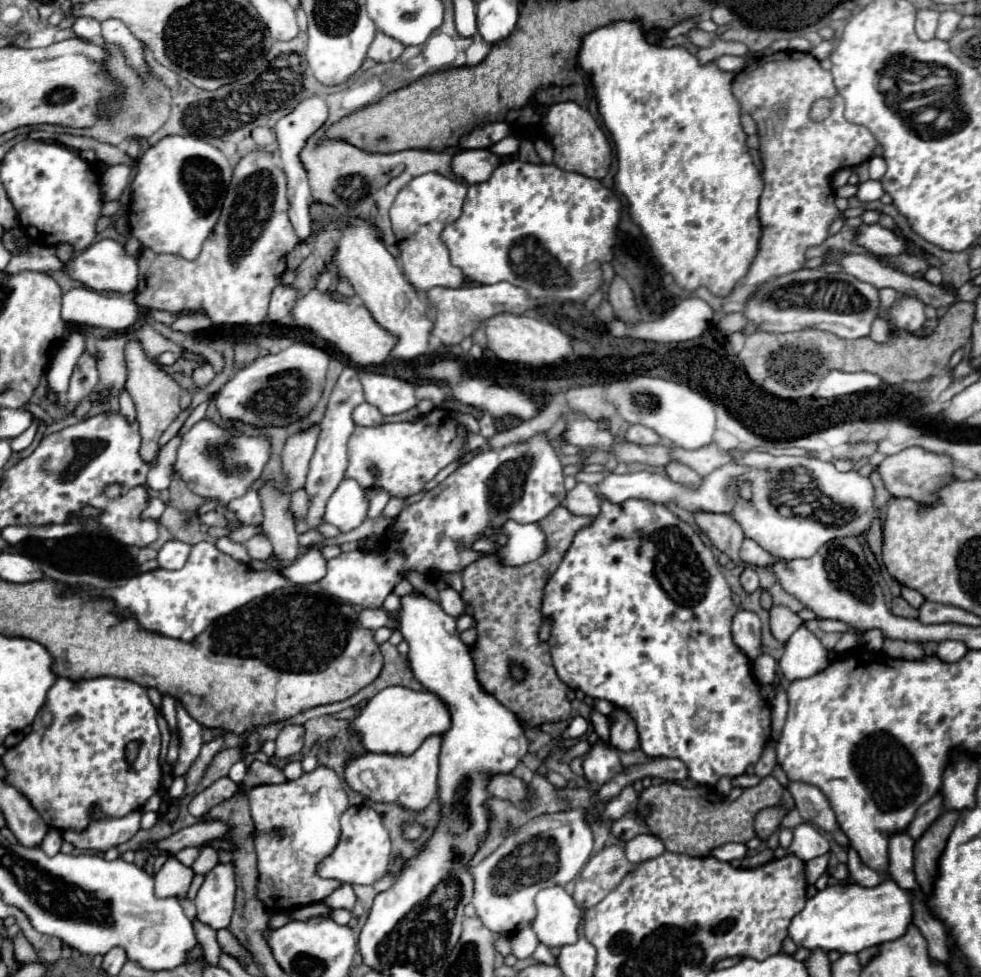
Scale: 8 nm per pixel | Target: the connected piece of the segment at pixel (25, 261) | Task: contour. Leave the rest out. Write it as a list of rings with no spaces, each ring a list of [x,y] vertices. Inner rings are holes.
[[[32,245],[26,251],[14,255],[6,267],[8,273],[18,273],[18,271],[42,271],[42,273],[54,273],[60,271],[64,261],[56,255],[54,247],[44,247],[44,245]]]

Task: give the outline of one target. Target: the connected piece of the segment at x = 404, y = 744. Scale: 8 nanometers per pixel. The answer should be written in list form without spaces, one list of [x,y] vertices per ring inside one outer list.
[[[386,687],[368,699],[364,707],[358,707],[350,721],[348,733],[360,737],[362,747],[370,753],[412,755],[424,739],[430,735],[442,735],[446,729],[450,729],[450,713],[438,697],[428,691],[414,691],[408,687]]]

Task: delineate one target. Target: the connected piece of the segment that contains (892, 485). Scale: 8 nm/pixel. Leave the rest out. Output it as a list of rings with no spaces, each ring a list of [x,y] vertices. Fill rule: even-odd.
[[[910,447],[910,449],[896,453],[896,455],[890,455],[876,469],[878,469],[886,489],[894,497],[910,497],[918,503],[934,503],[936,501],[934,491],[938,491],[942,485],[946,485],[954,479],[950,459],[936,455],[936,453],[930,453],[922,447]]]

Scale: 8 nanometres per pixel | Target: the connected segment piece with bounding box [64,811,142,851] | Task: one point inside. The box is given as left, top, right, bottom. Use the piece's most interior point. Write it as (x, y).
(100, 835)

